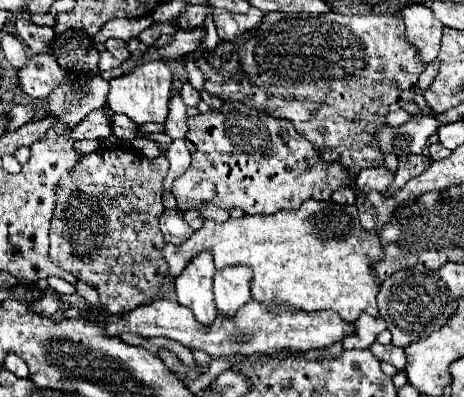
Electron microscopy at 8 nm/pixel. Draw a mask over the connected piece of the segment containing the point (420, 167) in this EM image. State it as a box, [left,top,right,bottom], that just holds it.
[390,155,432,191]

